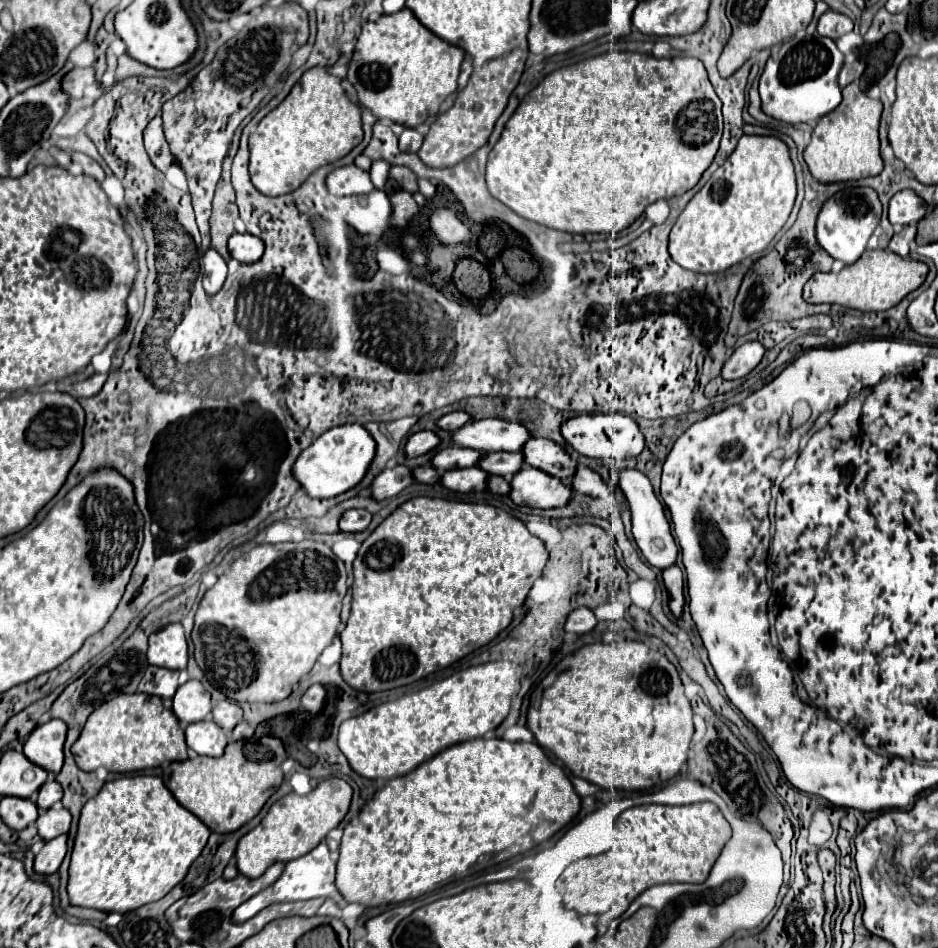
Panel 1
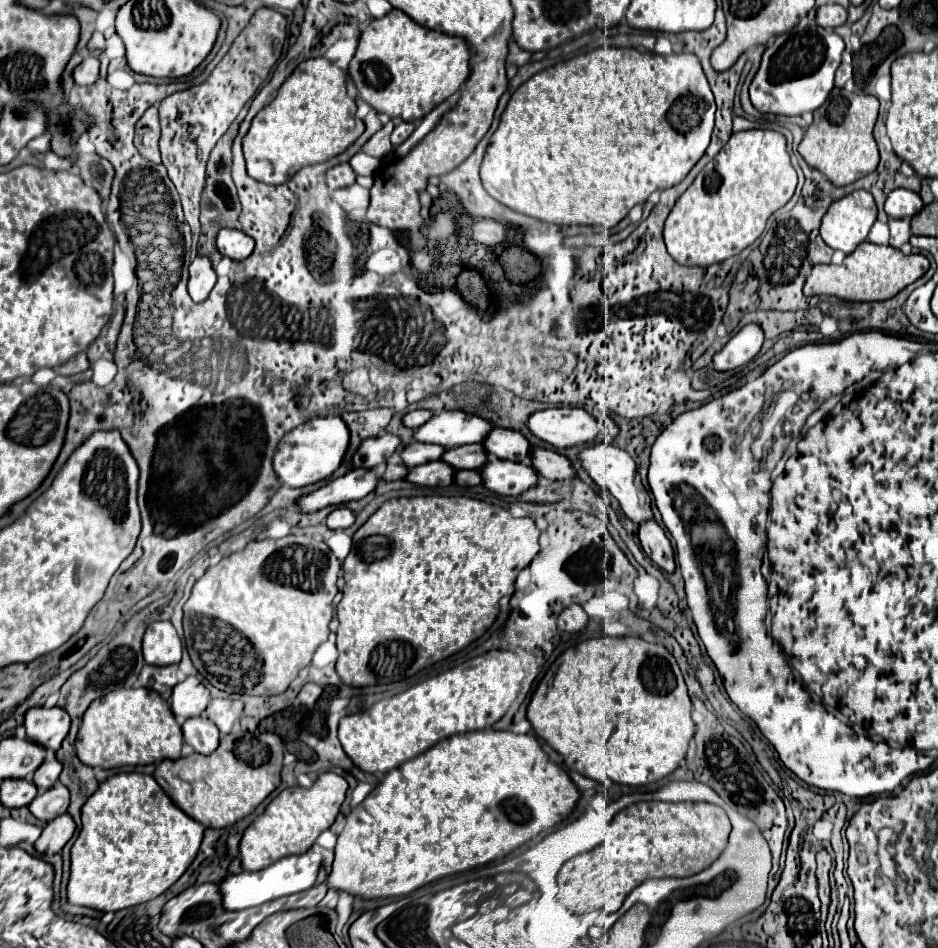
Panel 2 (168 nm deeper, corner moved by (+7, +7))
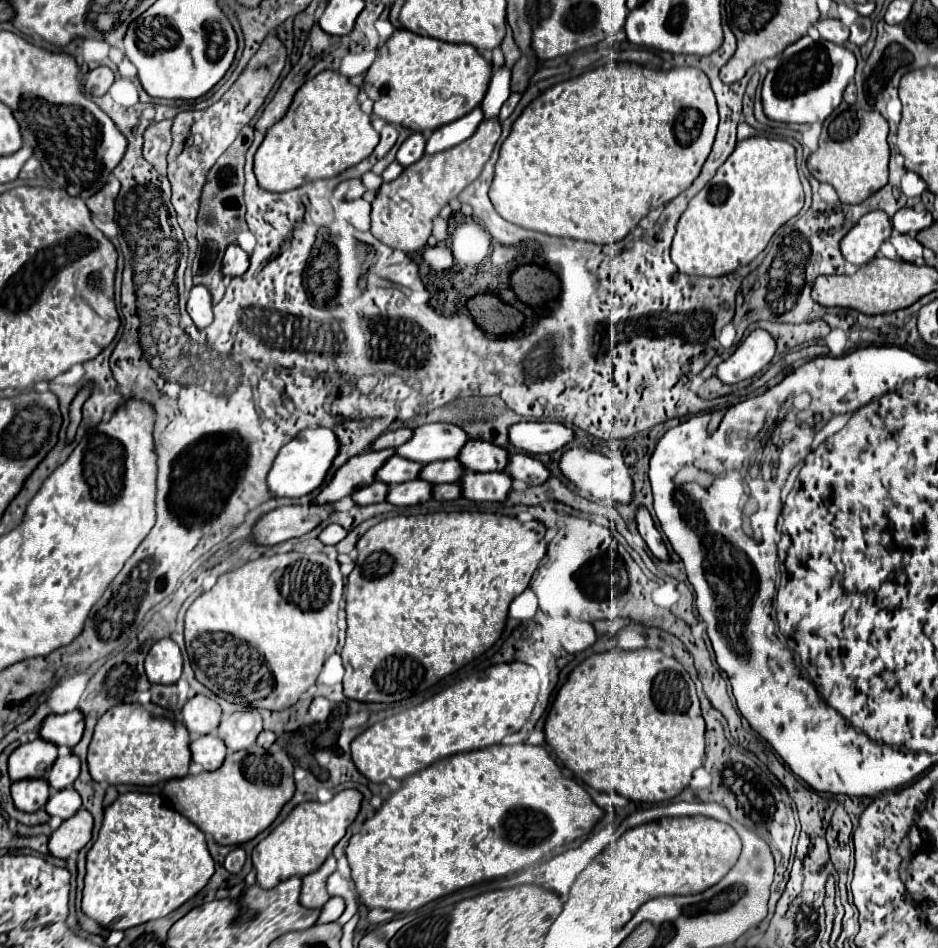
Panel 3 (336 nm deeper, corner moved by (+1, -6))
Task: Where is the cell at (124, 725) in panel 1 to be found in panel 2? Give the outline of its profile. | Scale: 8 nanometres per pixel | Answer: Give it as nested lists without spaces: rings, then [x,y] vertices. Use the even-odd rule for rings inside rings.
[[[117,688],[87,708],[77,740],[77,758],[87,766],[117,768],[179,758],[183,738],[169,704],[149,688]]]

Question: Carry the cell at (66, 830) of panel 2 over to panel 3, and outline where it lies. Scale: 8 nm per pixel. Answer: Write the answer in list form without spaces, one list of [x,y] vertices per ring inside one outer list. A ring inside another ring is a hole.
[[[79,809],[79,813],[75,813],[75,817],[65,819],[59,829],[55,829],[49,837],[49,851],[53,857],[59,859],[67,859],[73,851],[81,851],[89,839],[91,839],[91,831],[93,831],[93,817],[91,813],[87,813],[87,809]]]

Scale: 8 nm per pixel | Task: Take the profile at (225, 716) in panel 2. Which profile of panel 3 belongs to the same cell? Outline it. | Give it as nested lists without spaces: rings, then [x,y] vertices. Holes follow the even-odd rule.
[[[257,709],[237,711],[231,717],[223,719],[219,725],[219,737],[225,741],[229,751],[241,751],[255,743],[257,735],[261,733],[261,715]]]

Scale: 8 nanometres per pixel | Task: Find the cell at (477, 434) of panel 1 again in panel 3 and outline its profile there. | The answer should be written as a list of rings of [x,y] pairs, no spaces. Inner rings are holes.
[[[451,423],[419,425],[413,429],[411,439],[395,449],[395,455],[423,465],[441,459],[453,459],[467,439],[467,433]]]

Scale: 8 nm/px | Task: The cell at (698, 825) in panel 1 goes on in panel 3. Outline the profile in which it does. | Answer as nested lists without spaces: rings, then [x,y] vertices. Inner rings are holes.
[[[703,815],[655,819],[623,833],[613,845],[599,853],[599,857],[595,857],[595,861],[591,861],[581,871],[571,887],[571,895],[565,903],[565,909],[577,919],[583,919],[591,927],[621,929],[635,915],[635,911],[649,899],[655,899],[659,895],[695,895],[713,887],[735,865],[739,853],[739,835],[727,823],[719,823],[717,819]]]

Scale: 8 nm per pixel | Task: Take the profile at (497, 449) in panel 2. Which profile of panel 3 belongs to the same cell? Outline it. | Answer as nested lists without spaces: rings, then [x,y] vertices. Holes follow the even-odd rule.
[[[469,439],[467,445],[463,445],[463,449],[459,451],[457,459],[463,465],[463,469],[487,473],[487,471],[505,471],[507,457],[509,457],[507,451],[497,445],[479,439]]]

